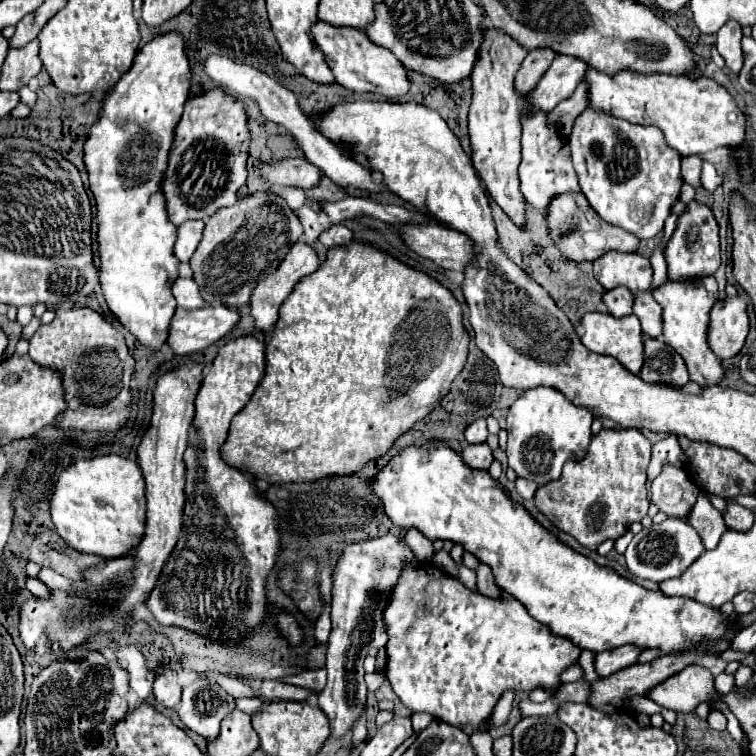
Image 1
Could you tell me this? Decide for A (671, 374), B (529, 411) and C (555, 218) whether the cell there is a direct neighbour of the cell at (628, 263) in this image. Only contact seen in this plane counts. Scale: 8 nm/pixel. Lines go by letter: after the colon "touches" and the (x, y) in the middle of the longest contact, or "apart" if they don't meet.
A: apart
B: apart
C: touches (615, 251)

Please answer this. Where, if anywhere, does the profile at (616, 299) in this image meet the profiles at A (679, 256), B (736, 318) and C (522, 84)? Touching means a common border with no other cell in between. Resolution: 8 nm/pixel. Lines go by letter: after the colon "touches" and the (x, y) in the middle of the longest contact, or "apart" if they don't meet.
A: apart
B: apart
C: apart

